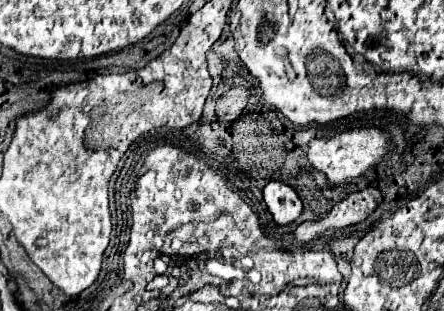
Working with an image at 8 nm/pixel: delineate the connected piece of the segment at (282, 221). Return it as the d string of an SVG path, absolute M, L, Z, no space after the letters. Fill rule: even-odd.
M268 182L264 188L264 202L278 226L292 224L302 214L302 200L284 182Z

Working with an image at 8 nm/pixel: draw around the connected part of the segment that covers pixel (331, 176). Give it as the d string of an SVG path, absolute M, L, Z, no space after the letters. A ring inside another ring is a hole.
M354 128L354 130L346 130L336 134L334 138L316 138L308 144L308 160L310 164L324 172L328 176L328 180L332 184L344 182L348 178L356 178L362 176L368 168L376 166L382 156L388 150L388 136L378 130L378 128Z

